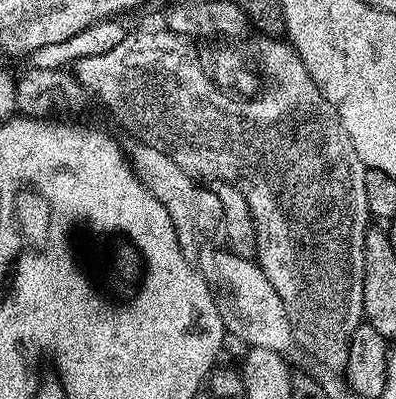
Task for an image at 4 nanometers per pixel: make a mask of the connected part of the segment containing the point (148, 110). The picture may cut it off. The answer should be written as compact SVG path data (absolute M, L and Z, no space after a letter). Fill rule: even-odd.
M164 27L153 33L129 32L118 47L104 55L79 58L74 64L74 76L116 116L125 134L150 147L158 147L162 155L170 155L191 177L208 183L225 181L246 195L256 228L254 260L266 279L270 279L274 291L278 291L297 346L321 361L328 371L340 371L347 366L352 338L364 321L364 244L372 217L366 203L369 168L362 163L358 151L354 151L346 127L342 127L334 107L318 91L310 71L306 71L303 59L291 44L279 37L260 35L255 39L254 65L264 86L254 99L227 97L216 89L217 82L210 73L208 78L192 46L195 44Z

